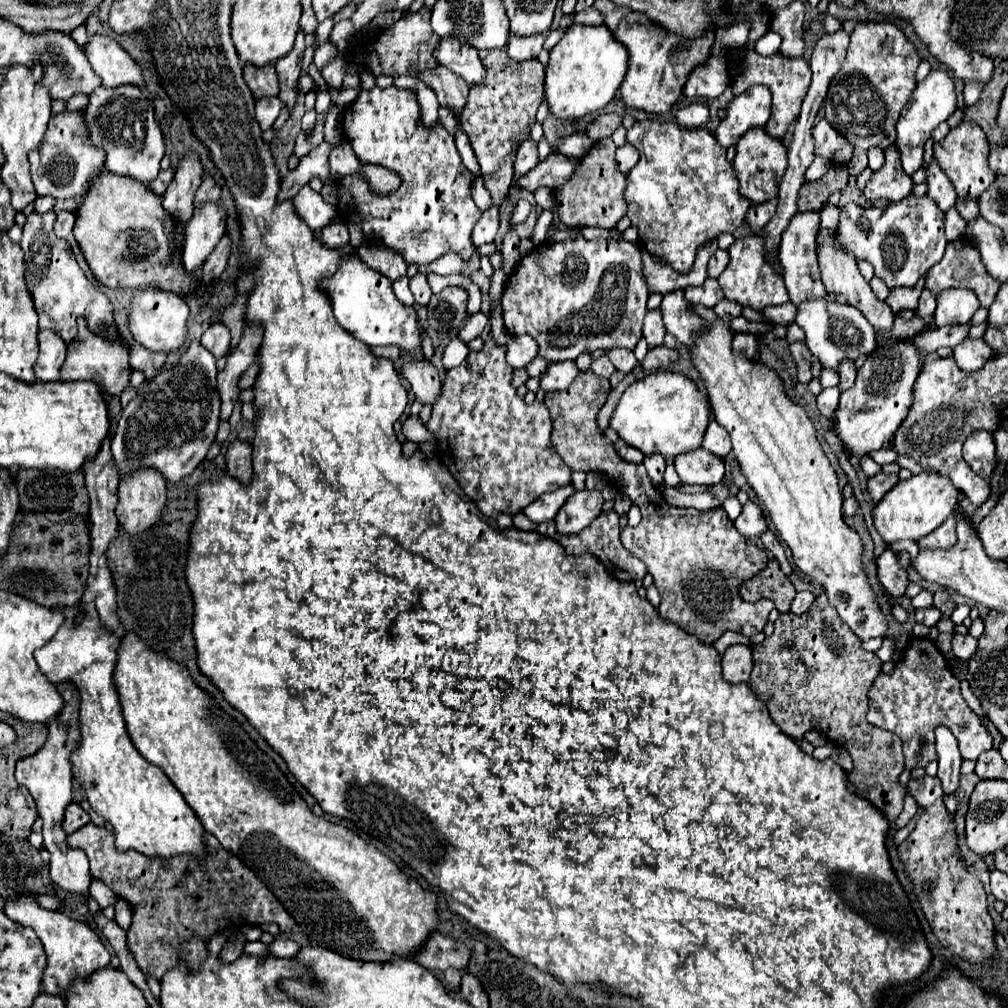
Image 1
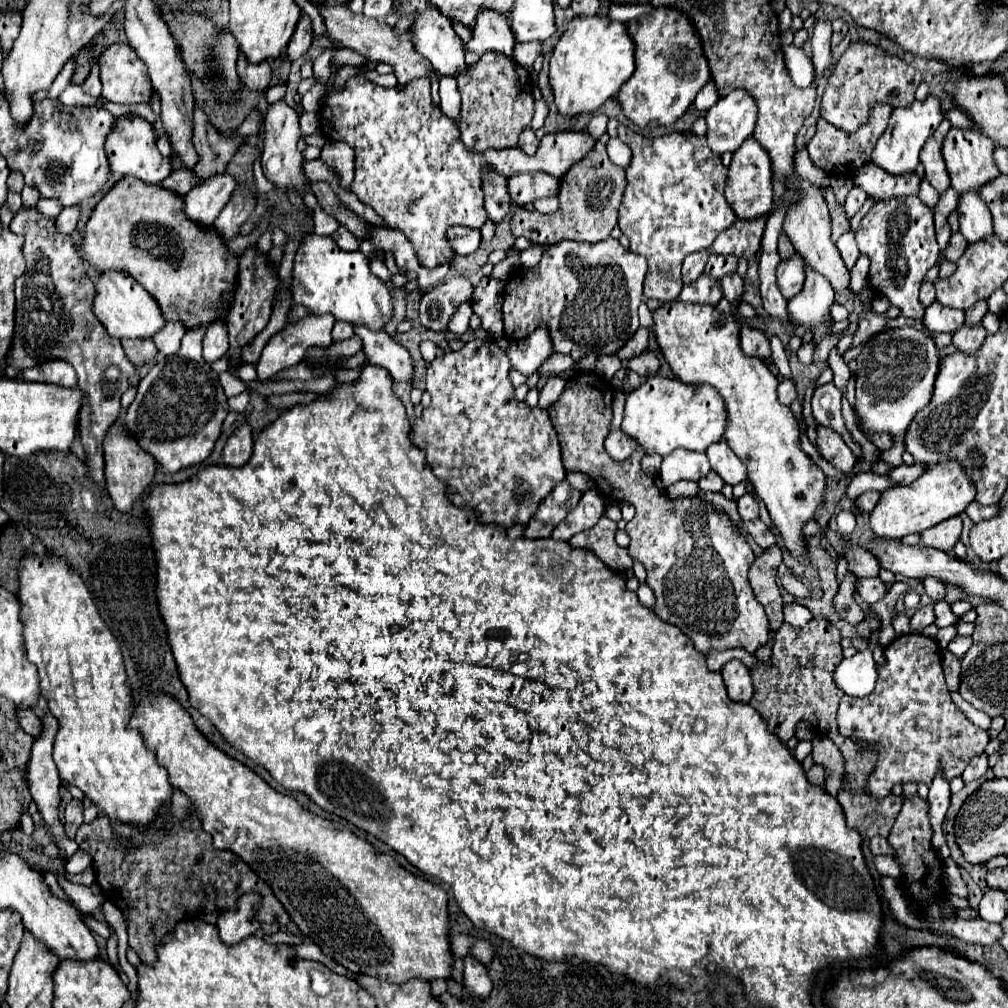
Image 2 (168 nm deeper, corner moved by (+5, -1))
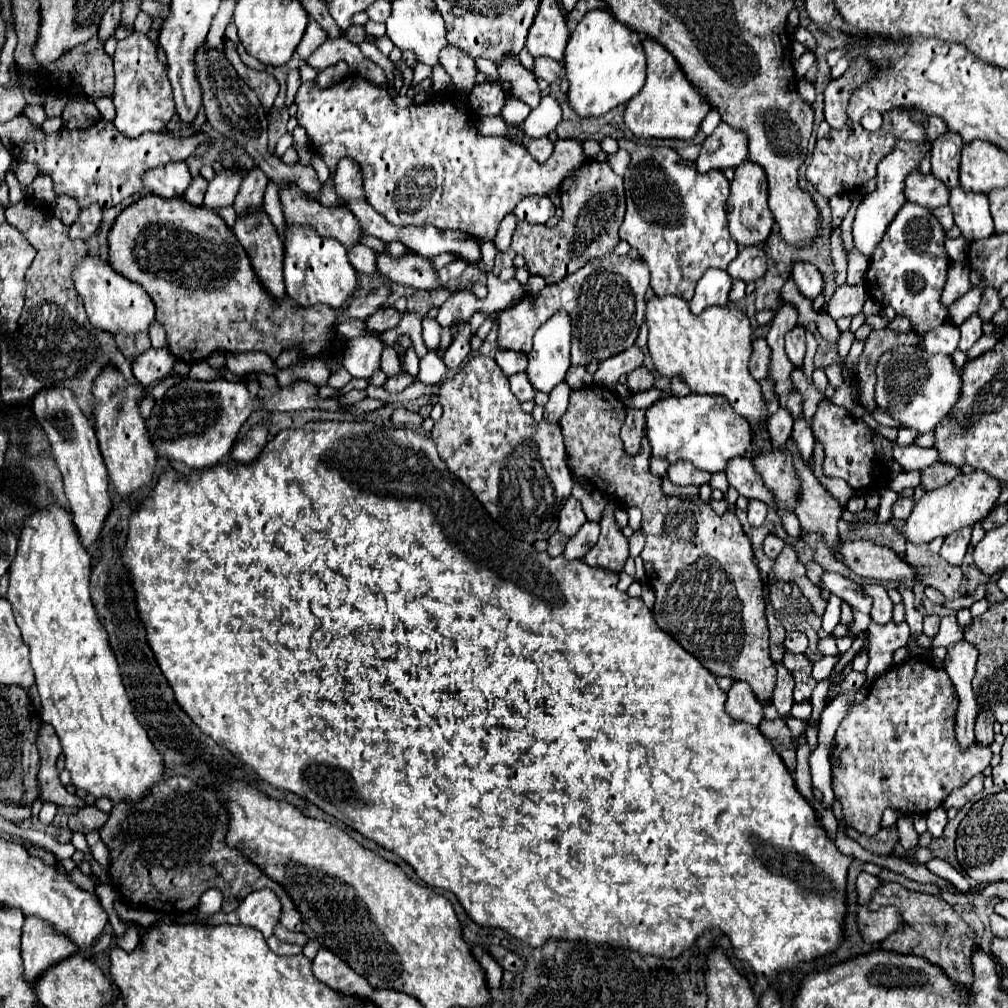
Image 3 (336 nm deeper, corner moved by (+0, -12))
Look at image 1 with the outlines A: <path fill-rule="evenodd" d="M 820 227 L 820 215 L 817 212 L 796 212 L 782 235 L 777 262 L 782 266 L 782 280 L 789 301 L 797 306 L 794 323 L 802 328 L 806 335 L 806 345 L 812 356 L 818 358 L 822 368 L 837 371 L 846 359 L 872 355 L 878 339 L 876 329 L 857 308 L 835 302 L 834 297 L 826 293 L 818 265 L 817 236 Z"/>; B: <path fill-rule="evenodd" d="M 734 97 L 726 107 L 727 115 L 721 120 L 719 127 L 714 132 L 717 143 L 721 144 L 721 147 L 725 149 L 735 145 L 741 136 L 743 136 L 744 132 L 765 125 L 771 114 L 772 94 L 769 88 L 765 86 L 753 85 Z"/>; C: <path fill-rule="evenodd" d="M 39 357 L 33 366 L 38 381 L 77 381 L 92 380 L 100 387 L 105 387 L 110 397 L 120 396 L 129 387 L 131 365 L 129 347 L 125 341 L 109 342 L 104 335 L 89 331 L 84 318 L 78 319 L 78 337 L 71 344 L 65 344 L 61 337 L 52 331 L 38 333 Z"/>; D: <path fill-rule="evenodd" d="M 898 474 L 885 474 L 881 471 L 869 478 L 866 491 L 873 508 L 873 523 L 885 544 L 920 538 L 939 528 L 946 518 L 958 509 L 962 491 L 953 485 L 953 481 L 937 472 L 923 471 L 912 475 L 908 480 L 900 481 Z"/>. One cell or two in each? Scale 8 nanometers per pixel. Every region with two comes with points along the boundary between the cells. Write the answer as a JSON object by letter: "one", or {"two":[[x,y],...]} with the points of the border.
{"A":{"two":[[826,293],[819,298],[809,298],[796,305]]},"B":"one","C":{"two":[[68,345],[65,359],[59,370],[60,380]]},"D":{"two":[[900,481],[886,494],[873,505]]}}

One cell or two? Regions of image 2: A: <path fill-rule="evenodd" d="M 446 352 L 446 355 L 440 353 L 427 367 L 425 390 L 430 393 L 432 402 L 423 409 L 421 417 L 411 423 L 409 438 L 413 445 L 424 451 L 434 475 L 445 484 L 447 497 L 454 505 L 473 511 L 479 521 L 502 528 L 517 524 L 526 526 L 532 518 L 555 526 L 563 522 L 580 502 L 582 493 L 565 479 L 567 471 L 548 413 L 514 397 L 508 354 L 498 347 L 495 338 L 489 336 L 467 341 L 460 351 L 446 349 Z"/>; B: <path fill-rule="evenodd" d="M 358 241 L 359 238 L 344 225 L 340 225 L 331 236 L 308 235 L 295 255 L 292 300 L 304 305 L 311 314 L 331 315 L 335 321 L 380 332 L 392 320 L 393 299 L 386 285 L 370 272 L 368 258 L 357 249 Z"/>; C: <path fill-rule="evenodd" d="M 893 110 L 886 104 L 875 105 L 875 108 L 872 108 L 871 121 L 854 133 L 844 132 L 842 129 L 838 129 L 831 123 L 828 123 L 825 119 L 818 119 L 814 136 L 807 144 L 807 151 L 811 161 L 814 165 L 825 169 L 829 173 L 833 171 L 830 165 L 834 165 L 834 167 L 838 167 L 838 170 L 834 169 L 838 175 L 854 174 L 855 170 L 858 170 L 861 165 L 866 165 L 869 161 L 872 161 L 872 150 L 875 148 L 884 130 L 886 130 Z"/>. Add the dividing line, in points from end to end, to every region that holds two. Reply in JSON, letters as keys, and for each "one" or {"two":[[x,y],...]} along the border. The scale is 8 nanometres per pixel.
{"A":{"two":[[564,479],[536,506],[533,517]]},"B":{"two":[[331,236],[335,244],[341,249],[357,250]]},"C":"one"}

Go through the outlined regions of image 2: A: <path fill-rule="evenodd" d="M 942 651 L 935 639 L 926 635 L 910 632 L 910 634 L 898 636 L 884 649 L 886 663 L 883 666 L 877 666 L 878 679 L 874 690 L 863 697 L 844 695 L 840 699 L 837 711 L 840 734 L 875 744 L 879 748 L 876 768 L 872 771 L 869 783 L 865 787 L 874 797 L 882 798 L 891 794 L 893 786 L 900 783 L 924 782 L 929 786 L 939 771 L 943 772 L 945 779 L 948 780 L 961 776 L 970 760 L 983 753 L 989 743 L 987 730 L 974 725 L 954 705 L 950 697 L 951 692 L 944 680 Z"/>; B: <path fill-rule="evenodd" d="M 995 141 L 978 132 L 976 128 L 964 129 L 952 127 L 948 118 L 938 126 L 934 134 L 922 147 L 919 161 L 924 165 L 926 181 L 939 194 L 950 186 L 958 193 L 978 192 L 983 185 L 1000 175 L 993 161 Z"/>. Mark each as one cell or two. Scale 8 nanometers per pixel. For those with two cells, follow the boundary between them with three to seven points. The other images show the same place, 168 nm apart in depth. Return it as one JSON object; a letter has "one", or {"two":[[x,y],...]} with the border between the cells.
{"A":"one","B":{"two":[[951,126],[940,145],[940,155],[951,185]]}}

